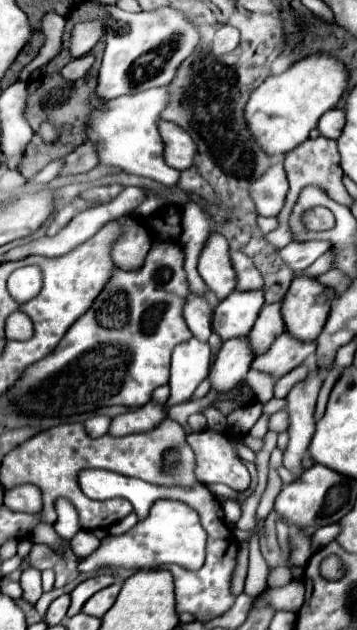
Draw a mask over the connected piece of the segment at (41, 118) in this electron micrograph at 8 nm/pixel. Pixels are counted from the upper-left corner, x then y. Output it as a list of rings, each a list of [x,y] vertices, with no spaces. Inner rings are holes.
[[[104,36],[93,48],[93,54],[95,57],[99,57],[93,64],[93,71],[89,71],[83,79],[79,81],[65,81],[61,77],[61,69],[71,61],[71,55],[69,55],[69,49],[67,49],[67,41],[63,39],[63,47],[61,51],[41,69],[37,69],[29,81],[27,81],[27,107],[25,107],[25,119],[29,121],[29,125],[34,131],[35,137],[33,141],[27,145],[27,153],[23,155],[23,163],[19,167],[19,173],[25,177],[25,179],[31,179],[35,177],[47,163],[55,161],[55,159],[61,159],[65,157],[69,151],[73,151],[75,147],[79,147],[83,143],[83,135],[85,135],[85,119],[91,111],[95,111],[101,101],[93,95],[95,91],[95,85],[97,85],[97,72],[101,67],[102,55],[105,48]],[[41,123],[53,123],[53,127],[57,129],[59,133],[59,139],[57,143],[45,143],[41,137],[39,137],[39,127]]]

